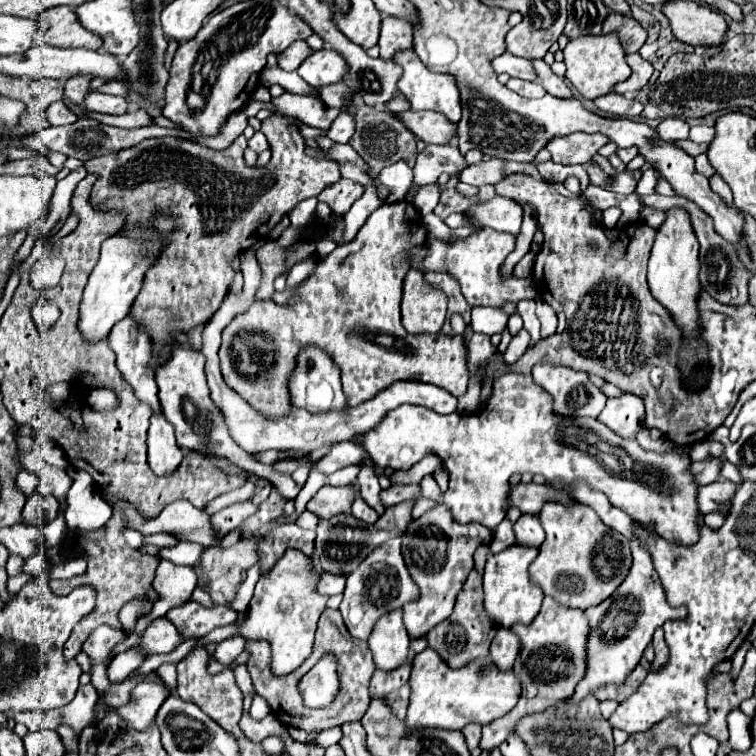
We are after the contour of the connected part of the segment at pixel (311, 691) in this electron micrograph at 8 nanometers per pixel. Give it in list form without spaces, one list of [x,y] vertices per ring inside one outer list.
[[[325,655],[299,683],[305,705],[309,707],[325,707],[329,705],[339,689],[337,681],[337,661],[331,655]]]

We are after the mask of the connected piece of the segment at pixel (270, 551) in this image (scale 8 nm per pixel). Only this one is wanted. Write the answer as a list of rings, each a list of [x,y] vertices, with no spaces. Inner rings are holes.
[[[295,523],[277,526],[267,532],[257,548],[257,555],[261,561],[261,575],[271,571],[271,567],[283,557],[283,551],[287,549],[303,551],[313,559],[313,539],[315,539],[315,531],[305,531]]]

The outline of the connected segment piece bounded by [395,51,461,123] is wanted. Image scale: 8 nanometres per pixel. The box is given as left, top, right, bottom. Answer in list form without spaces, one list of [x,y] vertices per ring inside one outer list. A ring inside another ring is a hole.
[[[401,51],[395,57],[395,63],[403,67],[403,77],[399,79],[399,91],[411,101],[411,110],[431,110],[443,113],[451,123],[461,119],[461,105],[459,105],[459,91],[455,87],[455,79],[451,75],[431,75],[431,71],[421,63],[415,51]]]

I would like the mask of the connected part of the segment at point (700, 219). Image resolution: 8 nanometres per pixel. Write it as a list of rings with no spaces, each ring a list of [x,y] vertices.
[[[653,193],[653,195],[641,195],[639,197],[641,205],[643,207],[651,207],[651,209],[685,209],[691,217],[691,225],[693,225],[693,231],[695,231],[695,237],[699,241],[699,261],[701,261],[701,271],[699,271],[699,279],[701,279],[701,285],[703,289],[719,303],[723,305],[745,305],[747,303],[747,283],[751,279],[751,275],[747,273],[745,265],[739,261],[737,257],[737,251],[731,243],[727,243],[719,233],[715,233],[713,229],[713,223],[711,223],[711,217],[705,215],[703,211],[699,211],[699,207],[695,207],[695,203],[679,197],[679,195],[673,195],[673,197],[663,197],[659,193]]]

